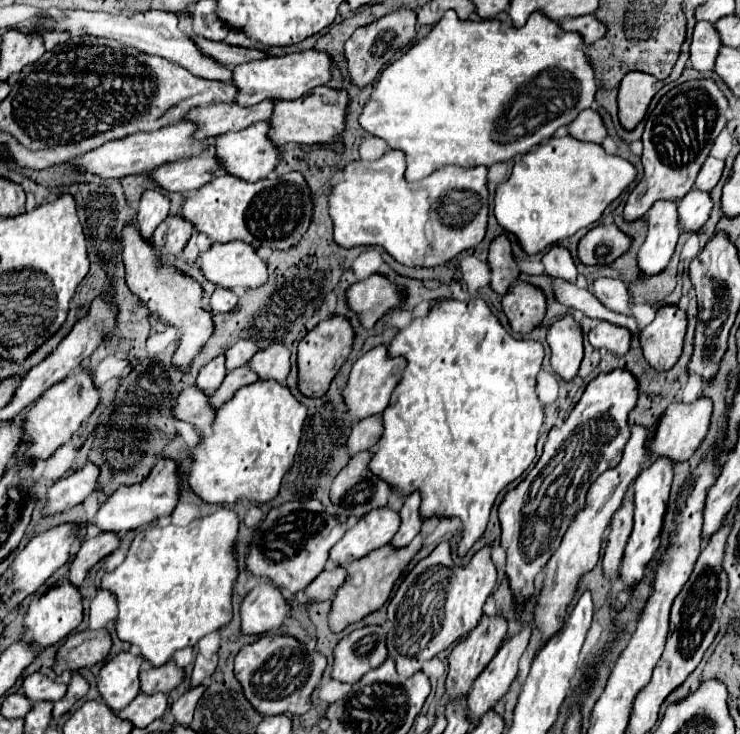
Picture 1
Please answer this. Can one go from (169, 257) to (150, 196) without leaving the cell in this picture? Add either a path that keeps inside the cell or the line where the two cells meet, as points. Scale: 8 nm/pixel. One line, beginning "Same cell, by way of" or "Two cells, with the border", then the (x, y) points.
Two cells, with the border (151, 241), (154, 232), (157, 230), (157, 227), (159, 227), (159, 225), (161, 225), (161, 223), (165, 221), (165, 219), (169, 216)

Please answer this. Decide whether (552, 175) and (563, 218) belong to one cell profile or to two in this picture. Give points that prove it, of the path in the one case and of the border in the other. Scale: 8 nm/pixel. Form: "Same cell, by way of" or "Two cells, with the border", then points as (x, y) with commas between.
Same cell, by way of (558, 197)

